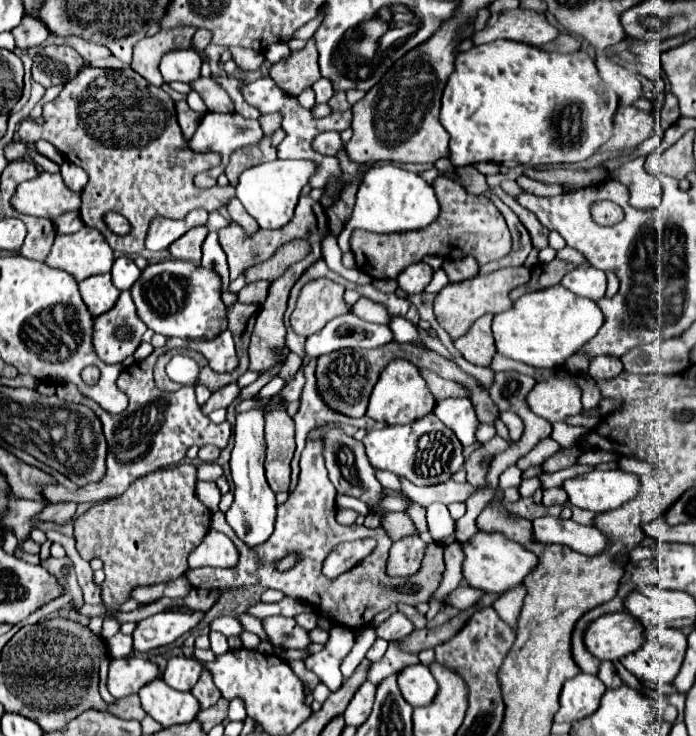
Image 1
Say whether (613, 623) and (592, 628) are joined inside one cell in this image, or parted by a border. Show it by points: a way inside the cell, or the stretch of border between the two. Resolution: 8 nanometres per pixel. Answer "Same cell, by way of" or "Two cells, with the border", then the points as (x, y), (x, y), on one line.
Same cell, by way of (602, 628)

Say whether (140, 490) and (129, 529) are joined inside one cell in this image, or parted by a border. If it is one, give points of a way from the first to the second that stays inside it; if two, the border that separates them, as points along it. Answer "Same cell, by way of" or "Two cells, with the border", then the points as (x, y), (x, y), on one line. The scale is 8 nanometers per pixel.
Same cell, by way of (133, 507)

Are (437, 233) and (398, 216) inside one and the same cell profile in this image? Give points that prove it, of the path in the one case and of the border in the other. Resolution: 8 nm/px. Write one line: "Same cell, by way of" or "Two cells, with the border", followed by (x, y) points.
Two cells, with the border (377, 234), (421, 231), (421, 229), (429, 227), (430, 224), (434, 223), (434, 220), (438, 219), (440, 205)

